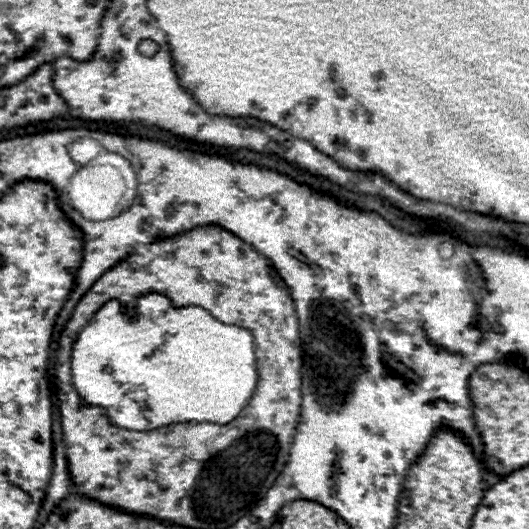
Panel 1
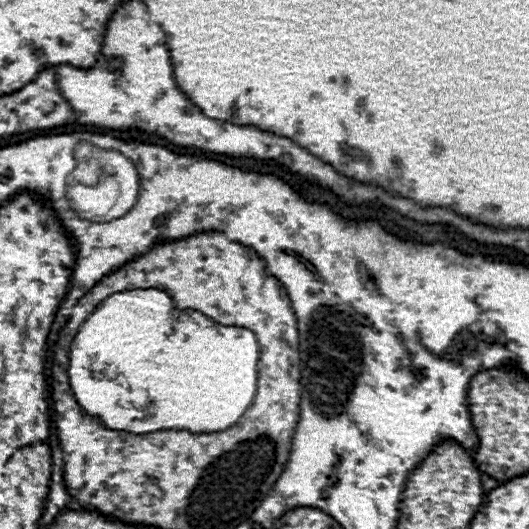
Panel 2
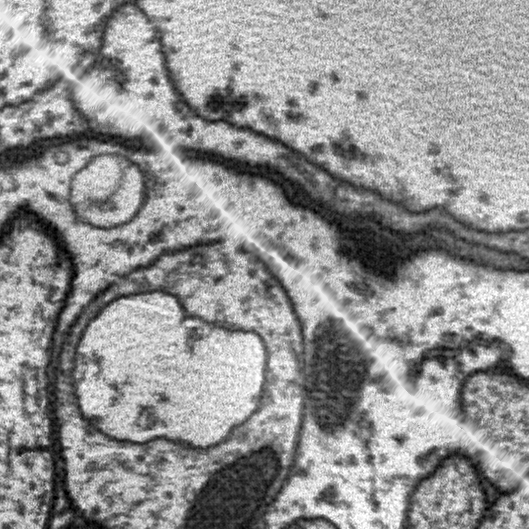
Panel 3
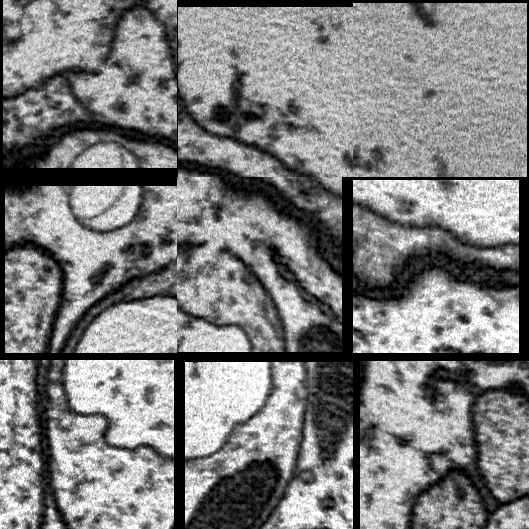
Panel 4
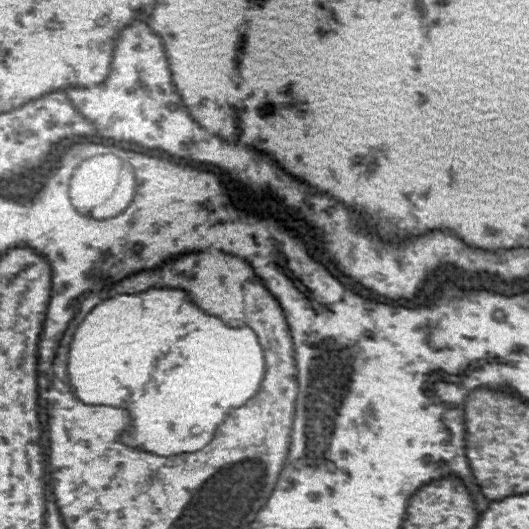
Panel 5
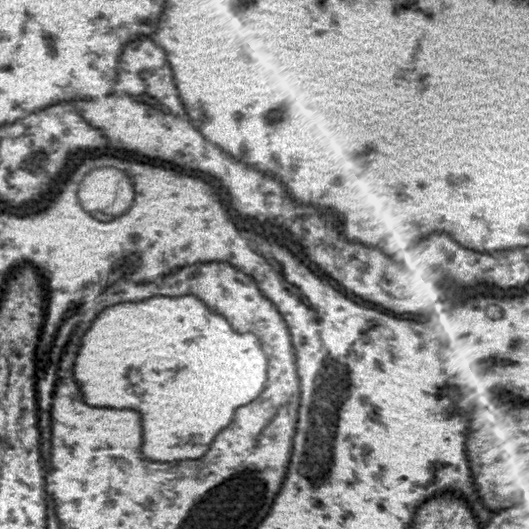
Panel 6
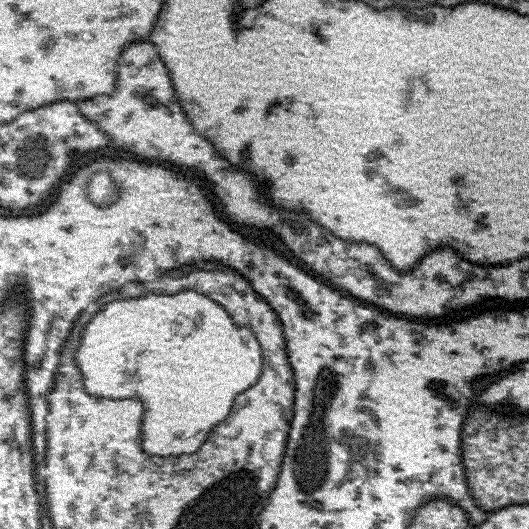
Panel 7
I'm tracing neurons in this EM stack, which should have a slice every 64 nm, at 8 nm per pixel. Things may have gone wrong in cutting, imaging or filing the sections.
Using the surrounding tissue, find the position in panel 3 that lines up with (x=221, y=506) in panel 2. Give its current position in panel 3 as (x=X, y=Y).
(x=227, y=511)

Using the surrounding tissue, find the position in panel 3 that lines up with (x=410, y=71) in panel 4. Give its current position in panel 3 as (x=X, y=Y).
(x=407, y=64)

